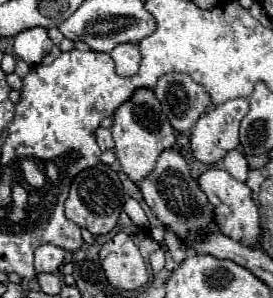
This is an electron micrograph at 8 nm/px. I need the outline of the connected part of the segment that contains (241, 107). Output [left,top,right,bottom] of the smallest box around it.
[191,99,249,165]

